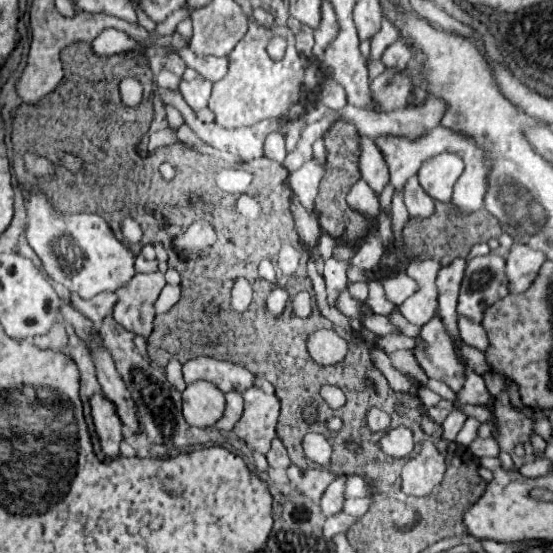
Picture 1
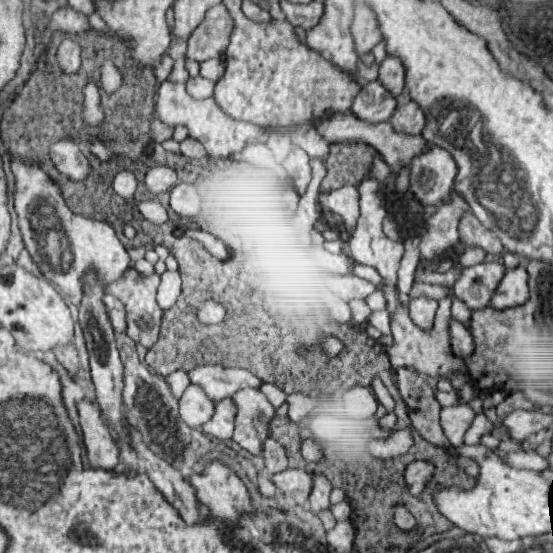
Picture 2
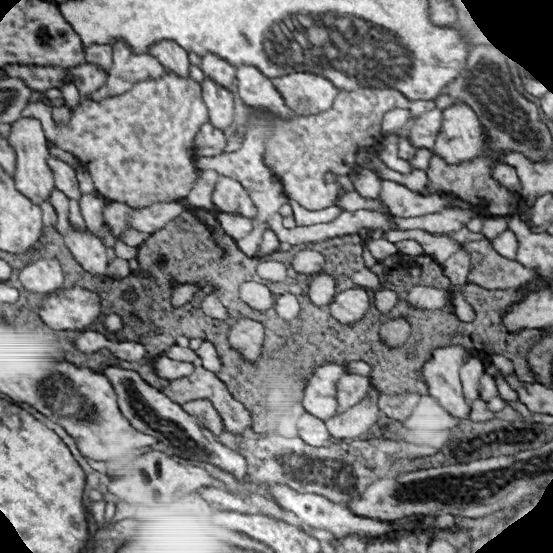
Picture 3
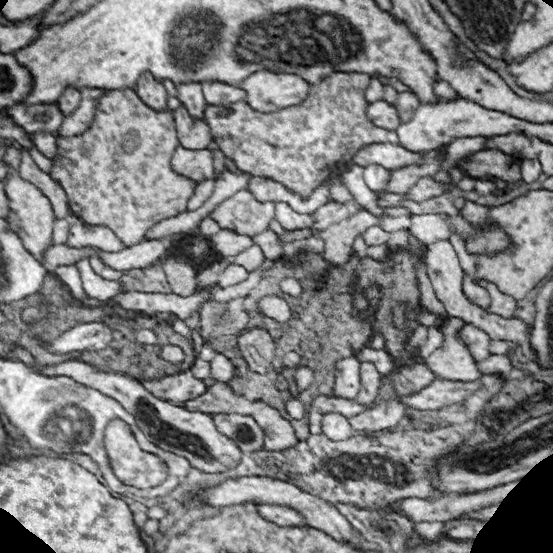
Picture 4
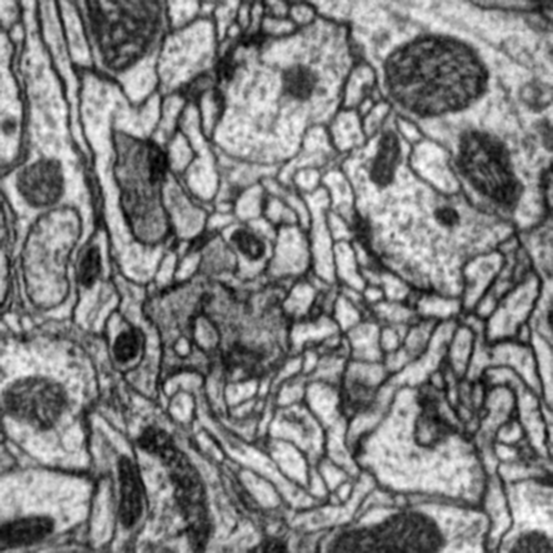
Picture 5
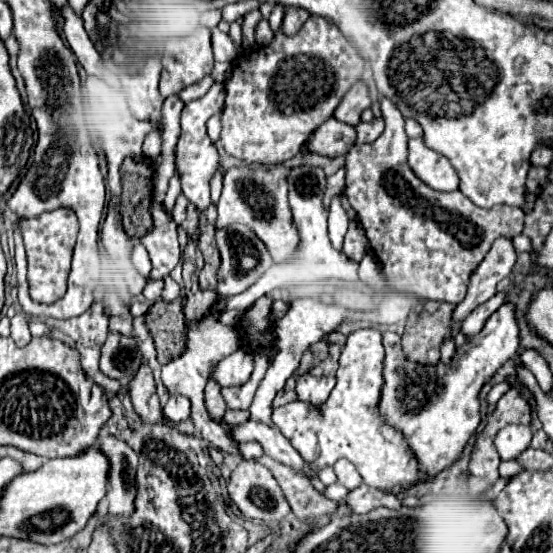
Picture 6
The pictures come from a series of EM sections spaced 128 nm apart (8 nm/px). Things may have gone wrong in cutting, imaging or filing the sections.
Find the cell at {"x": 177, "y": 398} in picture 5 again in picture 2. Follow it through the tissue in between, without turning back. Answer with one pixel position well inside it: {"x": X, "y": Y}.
{"x": 195, "y": 408}

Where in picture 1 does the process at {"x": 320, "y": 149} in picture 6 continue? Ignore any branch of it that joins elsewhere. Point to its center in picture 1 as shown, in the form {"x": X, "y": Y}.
{"x": 391, "y": 91}

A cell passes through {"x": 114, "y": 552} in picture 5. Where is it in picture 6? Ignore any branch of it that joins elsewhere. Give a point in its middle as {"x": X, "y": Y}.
{"x": 122, "y": 475}

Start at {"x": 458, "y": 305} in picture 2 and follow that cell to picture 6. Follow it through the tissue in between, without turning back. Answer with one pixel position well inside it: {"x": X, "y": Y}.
{"x": 428, "y": 243}

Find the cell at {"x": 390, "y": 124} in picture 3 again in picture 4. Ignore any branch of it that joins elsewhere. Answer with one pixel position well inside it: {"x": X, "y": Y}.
{"x": 375, "y": 91}

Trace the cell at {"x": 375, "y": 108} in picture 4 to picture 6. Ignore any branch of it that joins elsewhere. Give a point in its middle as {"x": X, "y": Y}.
{"x": 498, "y": 265}

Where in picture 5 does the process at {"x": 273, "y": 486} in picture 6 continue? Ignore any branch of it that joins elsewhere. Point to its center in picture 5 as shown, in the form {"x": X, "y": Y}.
{"x": 261, "y": 490}

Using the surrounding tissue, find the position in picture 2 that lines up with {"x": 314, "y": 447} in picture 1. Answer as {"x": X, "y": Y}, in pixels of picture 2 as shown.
{"x": 314, "y": 447}

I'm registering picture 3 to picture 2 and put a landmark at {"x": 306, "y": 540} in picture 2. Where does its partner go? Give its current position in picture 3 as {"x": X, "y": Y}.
{"x": 488, "y": 437}

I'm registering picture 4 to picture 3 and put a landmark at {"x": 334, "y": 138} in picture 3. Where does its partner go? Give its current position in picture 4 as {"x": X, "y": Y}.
{"x": 311, "y": 130}

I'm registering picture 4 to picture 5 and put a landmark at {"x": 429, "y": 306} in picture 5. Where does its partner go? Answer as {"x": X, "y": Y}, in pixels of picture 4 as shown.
{"x": 386, "y": 167}

